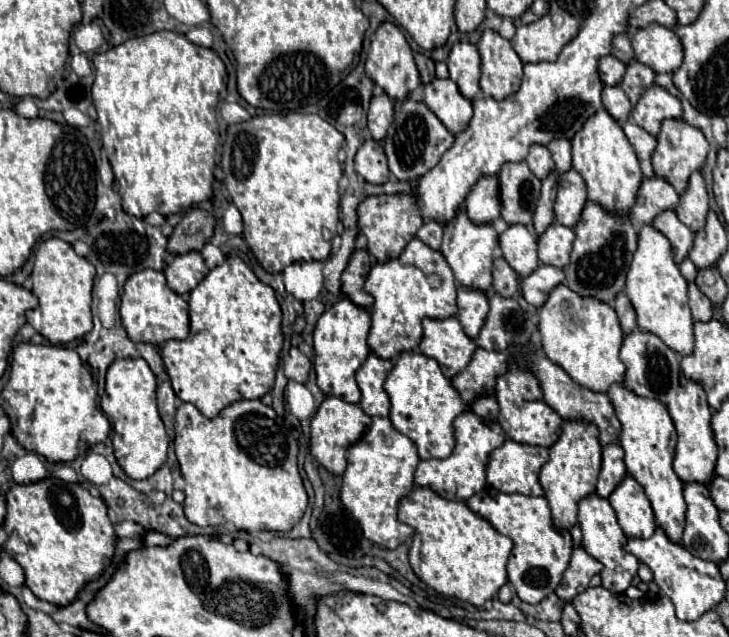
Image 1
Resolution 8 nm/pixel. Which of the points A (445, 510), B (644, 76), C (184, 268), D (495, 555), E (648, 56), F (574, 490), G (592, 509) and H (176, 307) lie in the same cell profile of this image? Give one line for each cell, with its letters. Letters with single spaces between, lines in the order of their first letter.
A D
B
C
E
F
G
H

